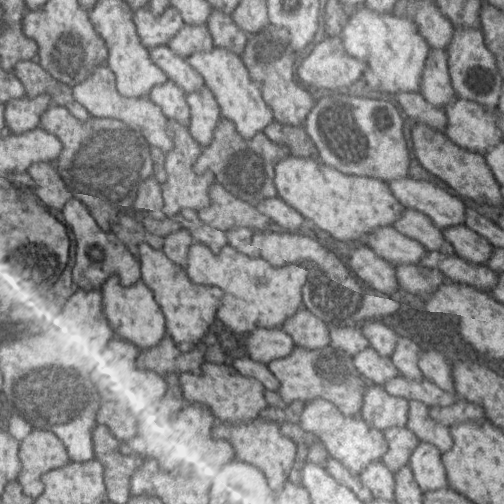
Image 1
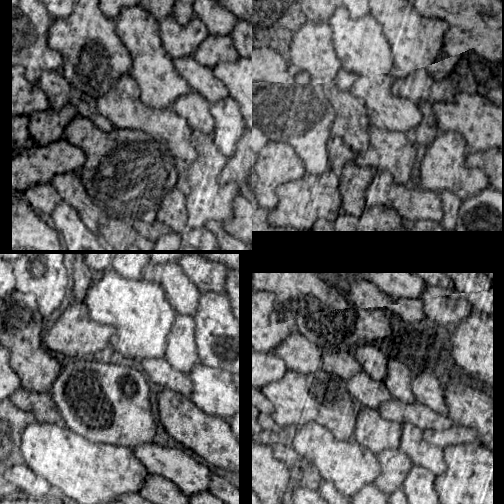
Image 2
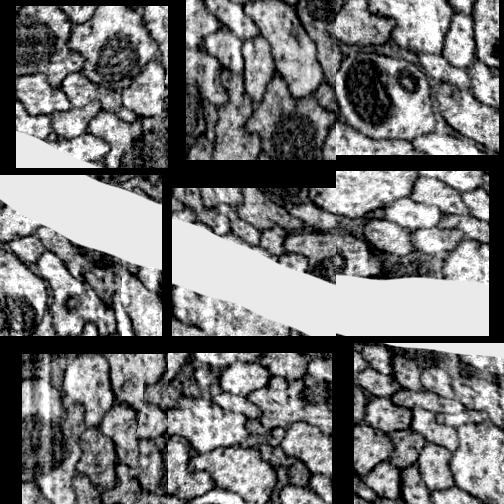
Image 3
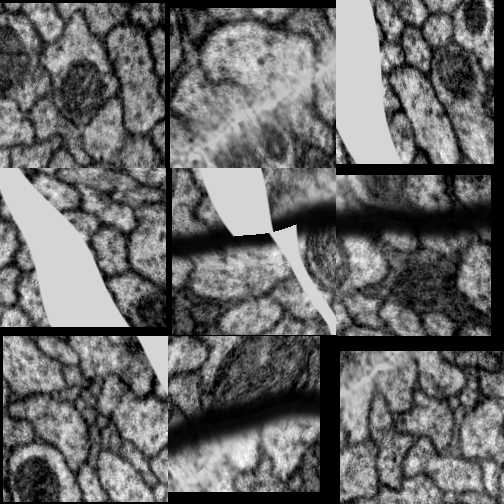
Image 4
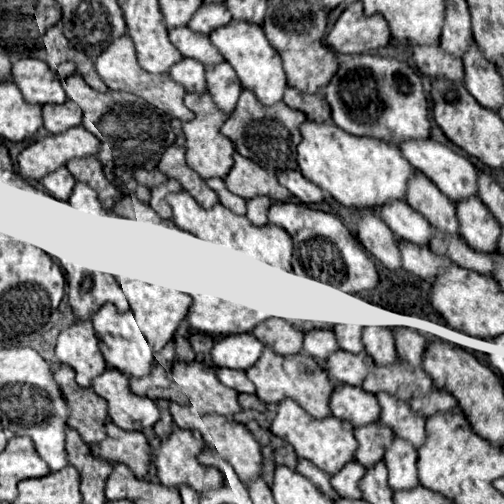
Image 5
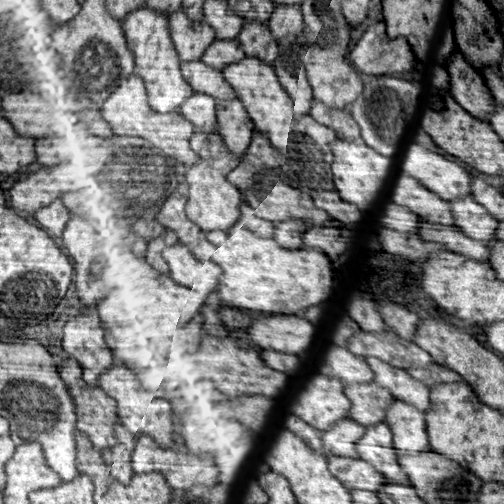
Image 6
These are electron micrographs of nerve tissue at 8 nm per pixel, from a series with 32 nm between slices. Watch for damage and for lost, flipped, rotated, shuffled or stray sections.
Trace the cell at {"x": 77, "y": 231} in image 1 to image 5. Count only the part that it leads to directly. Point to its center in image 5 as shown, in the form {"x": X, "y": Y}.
{"x": 90, "y": 286}

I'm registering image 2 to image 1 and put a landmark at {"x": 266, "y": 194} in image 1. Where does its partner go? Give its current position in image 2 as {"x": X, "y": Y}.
{"x": 13, "y": 462}

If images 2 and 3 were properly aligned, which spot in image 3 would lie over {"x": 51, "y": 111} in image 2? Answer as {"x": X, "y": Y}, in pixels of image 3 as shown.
{"x": 74, "y": 111}

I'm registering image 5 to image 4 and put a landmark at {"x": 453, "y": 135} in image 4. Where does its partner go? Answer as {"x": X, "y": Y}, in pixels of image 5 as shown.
{"x": 283, "y": 73}

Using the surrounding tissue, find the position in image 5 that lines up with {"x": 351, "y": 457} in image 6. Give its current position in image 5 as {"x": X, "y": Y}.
{"x": 353, "y": 497}

